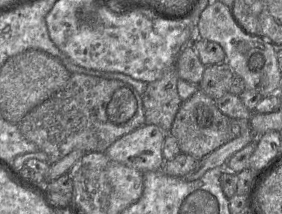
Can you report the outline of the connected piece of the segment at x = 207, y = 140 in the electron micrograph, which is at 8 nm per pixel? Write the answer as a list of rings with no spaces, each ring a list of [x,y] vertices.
[[[199,89],[189,99],[181,102],[169,134],[177,139],[181,153],[201,160],[249,129],[249,120],[234,119],[224,115],[217,107],[216,100]]]

